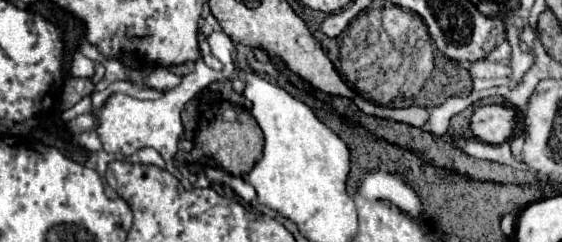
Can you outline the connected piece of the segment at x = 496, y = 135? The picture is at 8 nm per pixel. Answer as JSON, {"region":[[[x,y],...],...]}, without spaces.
{"region":[[[482,105],[470,119],[472,135],[484,143],[498,145],[512,137],[516,113],[508,105]]]}

